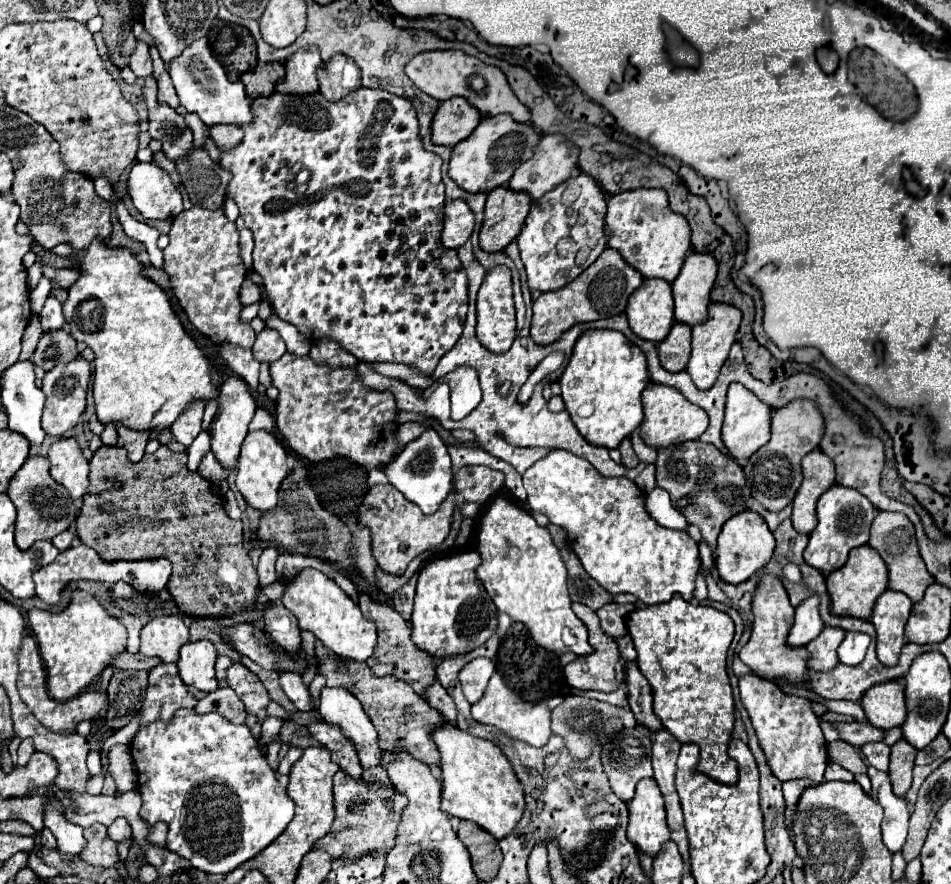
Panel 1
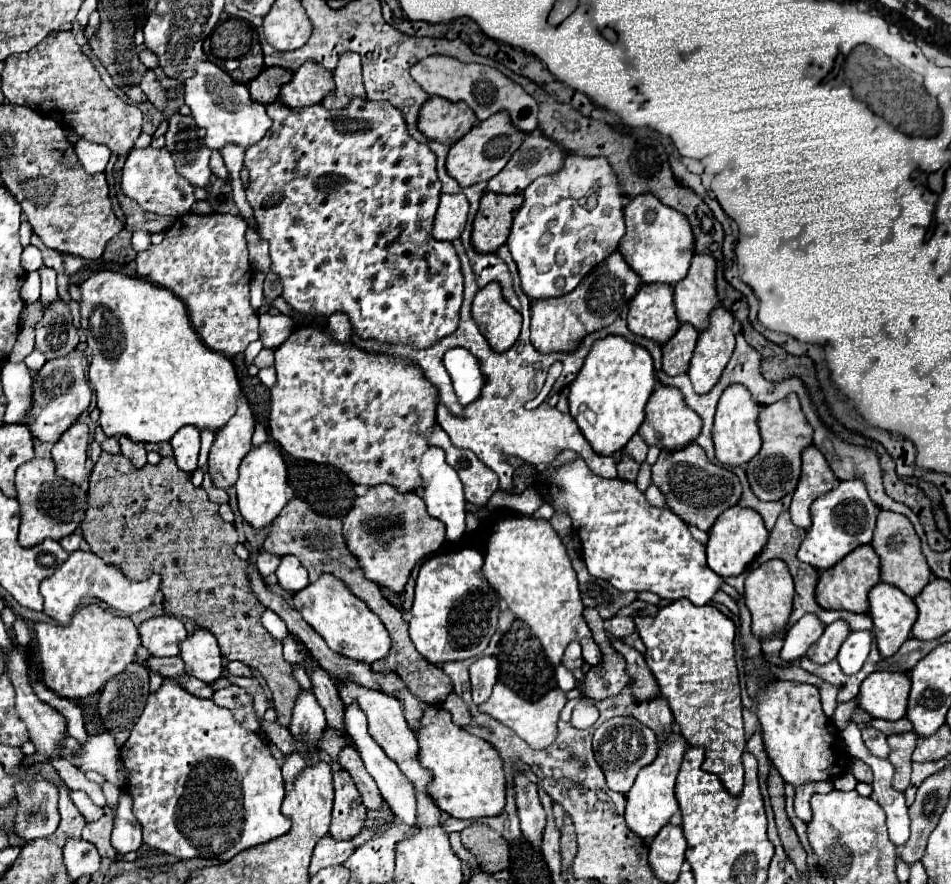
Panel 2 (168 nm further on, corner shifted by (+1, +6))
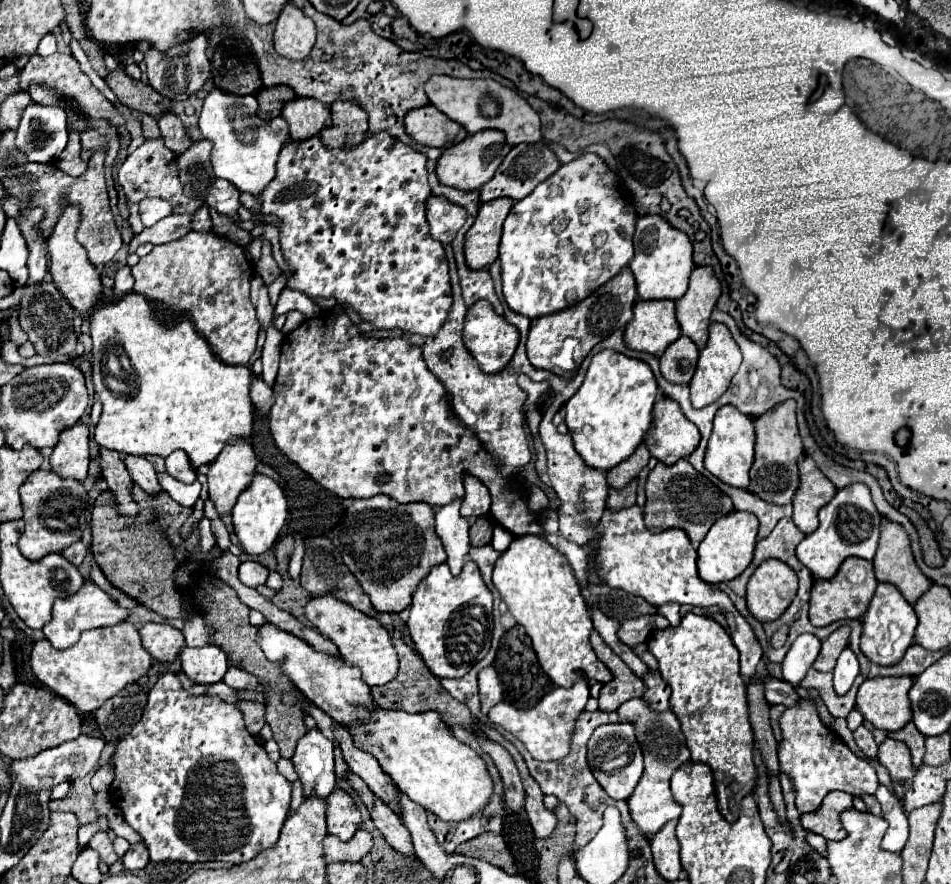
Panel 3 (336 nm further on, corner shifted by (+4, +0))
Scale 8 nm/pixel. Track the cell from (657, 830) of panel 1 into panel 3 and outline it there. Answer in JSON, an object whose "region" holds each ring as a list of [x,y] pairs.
{"region":[[[631,698],[631,700],[623,702],[623,706],[617,708],[617,714],[623,722],[631,722],[635,726],[635,736],[637,736],[637,742],[641,744],[641,750],[645,756],[643,776],[641,776],[633,796],[627,800],[631,818],[645,836],[653,838],[669,820],[675,820],[681,816],[681,806],[675,802],[675,798],[671,794],[669,780],[671,780],[673,772],[689,760],[689,748],[685,744],[685,736],[681,732],[679,720],[671,710],[657,712],[647,704],[645,698]]]}

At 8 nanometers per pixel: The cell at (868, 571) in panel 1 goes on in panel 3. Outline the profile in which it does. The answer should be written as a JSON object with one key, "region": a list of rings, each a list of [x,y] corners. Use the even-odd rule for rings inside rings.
{"region":[[[847,558],[839,572],[831,578],[831,580],[815,580],[813,584],[813,590],[811,590],[811,606],[809,606],[809,620],[813,626],[827,626],[831,622],[837,622],[837,620],[843,620],[843,618],[861,618],[869,606],[869,600],[873,598],[875,594],[875,588],[877,588],[877,578],[873,574],[873,564],[863,560],[863,558]],[[853,566],[865,566],[867,568],[867,580],[863,584],[851,584],[847,580],[847,572],[853,568]]]}

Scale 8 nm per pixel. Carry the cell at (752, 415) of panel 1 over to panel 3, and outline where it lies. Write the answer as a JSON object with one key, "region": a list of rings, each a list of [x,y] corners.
{"region":[[[723,406],[715,414],[713,422],[713,434],[707,444],[705,452],[705,468],[717,476],[723,484],[729,484],[733,488],[749,488],[749,468],[753,464],[753,452],[755,452],[755,432],[753,432],[753,420],[749,416],[743,416],[737,408]]]}

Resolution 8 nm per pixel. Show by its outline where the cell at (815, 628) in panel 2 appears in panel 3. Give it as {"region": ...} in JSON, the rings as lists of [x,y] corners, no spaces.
{"region":[[[809,634],[799,636],[791,646],[791,650],[787,652],[785,662],[781,664],[783,680],[797,688],[801,680],[807,676],[807,670],[813,666],[819,650],[821,650],[821,642],[815,636]]]}

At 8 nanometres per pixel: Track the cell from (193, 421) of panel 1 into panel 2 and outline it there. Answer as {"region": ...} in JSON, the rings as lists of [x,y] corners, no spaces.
{"region":[[[182,426],[170,440],[174,448],[174,458],[180,470],[192,472],[198,466],[198,452],[200,452],[200,432],[196,426]]]}

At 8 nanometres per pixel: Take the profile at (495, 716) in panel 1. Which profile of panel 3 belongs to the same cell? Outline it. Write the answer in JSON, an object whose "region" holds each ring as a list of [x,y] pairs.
{"region":[[[577,680],[571,688],[555,688],[553,692],[545,694],[543,700],[529,708],[529,710],[517,710],[509,702],[499,702],[489,712],[489,720],[517,736],[529,750],[529,754],[535,760],[563,760],[569,754],[571,748],[571,736],[575,732],[575,720],[585,710],[585,704],[589,700],[589,686],[585,680]]]}

